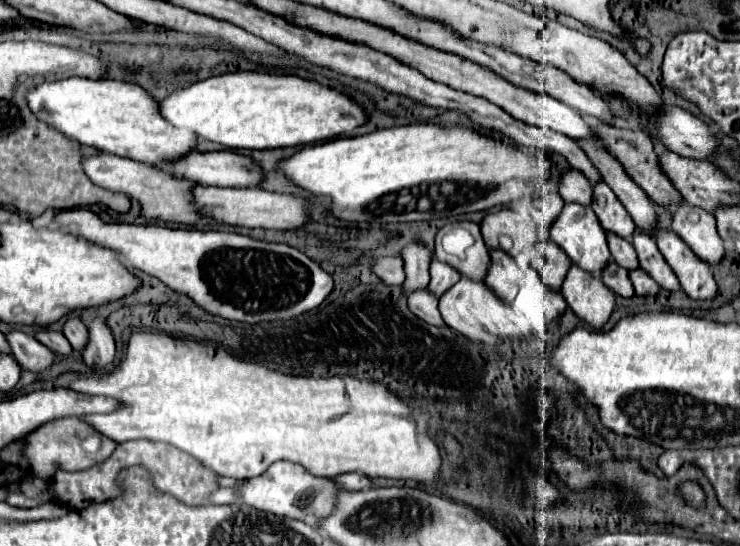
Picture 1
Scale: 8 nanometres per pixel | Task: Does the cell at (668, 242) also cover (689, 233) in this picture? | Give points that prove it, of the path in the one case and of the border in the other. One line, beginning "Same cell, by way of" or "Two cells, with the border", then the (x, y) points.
Two cells, with the border (671, 229), (698, 257), (701, 257), (703, 262), (713, 267)

